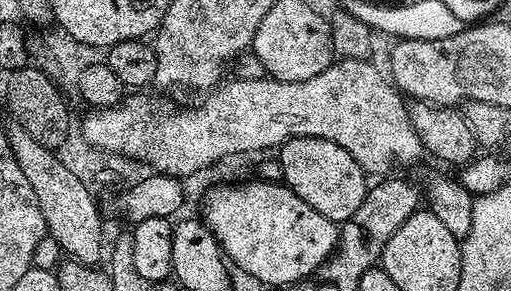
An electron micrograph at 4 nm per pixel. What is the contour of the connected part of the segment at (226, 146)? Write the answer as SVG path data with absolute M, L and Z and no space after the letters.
M341 59L307 81L288 83L268 77L237 79L233 83L226 82L212 88L198 107L169 109L161 113L157 111L154 101L145 95L147 93L131 93L113 107L96 108L88 112L79 131L89 144L102 152L113 151L114 156L141 161L151 166L149 168L154 172L173 178L187 179L187 176L228 155L245 155L248 151L265 151L268 147L280 148L282 143L295 137L319 137L335 141L335 145L347 149L347 153L355 157L366 176L385 177L396 172L393 171L396 167L409 167L419 162L426 154L426 149L411 123L406 100L382 68L381 71L369 59Z

